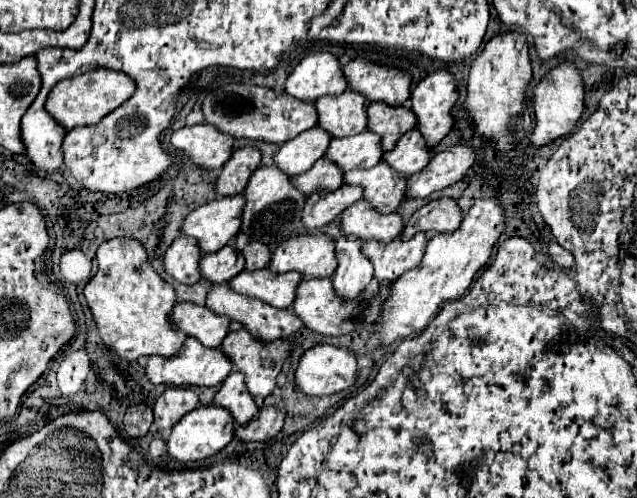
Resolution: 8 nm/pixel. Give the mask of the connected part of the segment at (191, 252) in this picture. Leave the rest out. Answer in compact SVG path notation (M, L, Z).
M179 236L173 240L173 244L167 248L163 258L165 270L169 276L173 276L181 284L195 284L199 274L199 248L195 246L193 238Z

